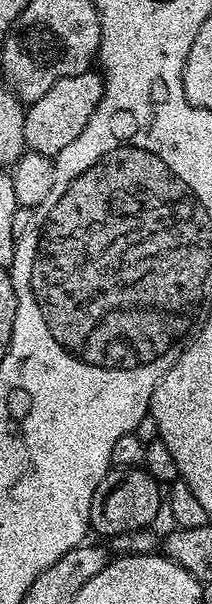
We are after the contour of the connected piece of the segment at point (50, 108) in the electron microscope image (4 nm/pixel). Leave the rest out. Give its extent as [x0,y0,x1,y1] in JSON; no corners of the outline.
[23,68,104,156]

